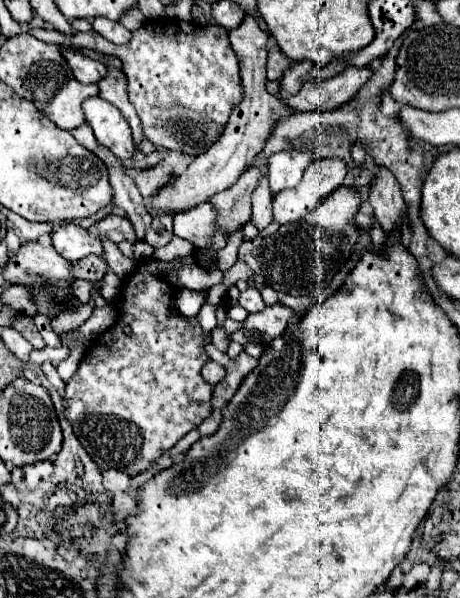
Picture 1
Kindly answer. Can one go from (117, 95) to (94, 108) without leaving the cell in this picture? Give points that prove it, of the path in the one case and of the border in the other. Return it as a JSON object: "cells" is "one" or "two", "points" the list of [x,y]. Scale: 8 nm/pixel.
{"cells":"two","points":[[98,96],[109,101],[122,112],[126,121],[130,124],[136,147]]}

